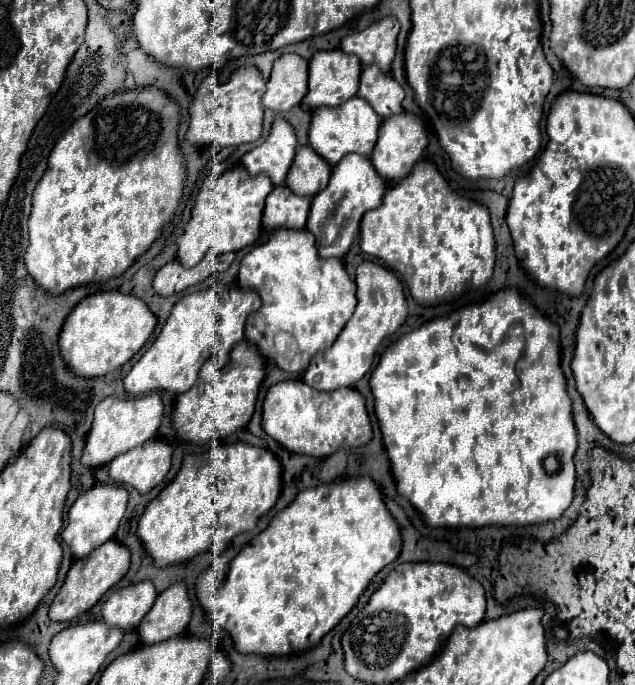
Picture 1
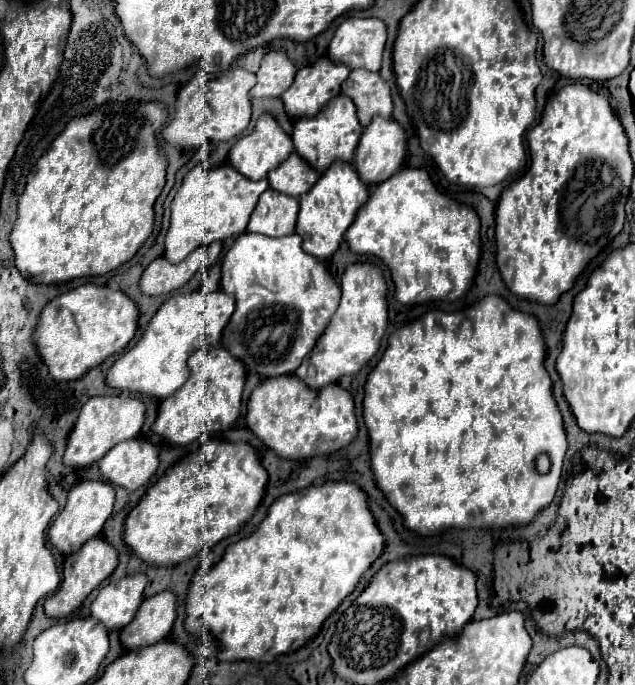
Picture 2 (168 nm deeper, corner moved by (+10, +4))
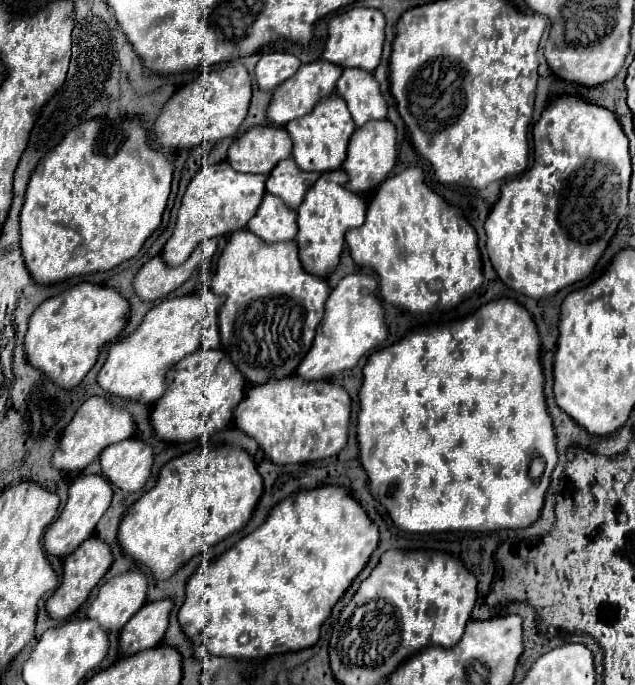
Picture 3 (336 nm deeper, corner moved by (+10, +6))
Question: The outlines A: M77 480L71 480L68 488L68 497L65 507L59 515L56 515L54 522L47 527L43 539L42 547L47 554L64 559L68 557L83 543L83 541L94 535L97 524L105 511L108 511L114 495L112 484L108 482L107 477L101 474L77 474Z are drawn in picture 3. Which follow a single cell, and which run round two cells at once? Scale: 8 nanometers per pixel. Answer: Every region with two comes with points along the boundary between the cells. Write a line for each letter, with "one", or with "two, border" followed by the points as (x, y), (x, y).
A: one

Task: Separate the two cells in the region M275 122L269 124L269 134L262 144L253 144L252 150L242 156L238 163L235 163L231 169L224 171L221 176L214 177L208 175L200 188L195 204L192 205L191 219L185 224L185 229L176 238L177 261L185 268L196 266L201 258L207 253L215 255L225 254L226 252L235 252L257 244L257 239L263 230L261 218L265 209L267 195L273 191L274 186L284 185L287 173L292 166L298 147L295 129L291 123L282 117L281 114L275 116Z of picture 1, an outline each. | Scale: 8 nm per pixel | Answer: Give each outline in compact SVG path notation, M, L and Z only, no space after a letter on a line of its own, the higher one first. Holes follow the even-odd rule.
M281 114L275 116L275 122L269 124L269 134L262 144L253 144L252 150L242 156L238 164L243 165L248 174L255 177L264 174L271 179L274 186L284 185L287 173L292 166L298 147L295 129L291 123L282 117Z
M235 163L221 176L208 175L200 188L195 204L192 205L191 219L176 238L177 261L185 268L196 266L207 253L215 255L235 252L257 244L263 230L261 218L265 209L267 195L273 191L274 184L264 174L253 177L243 165Z

